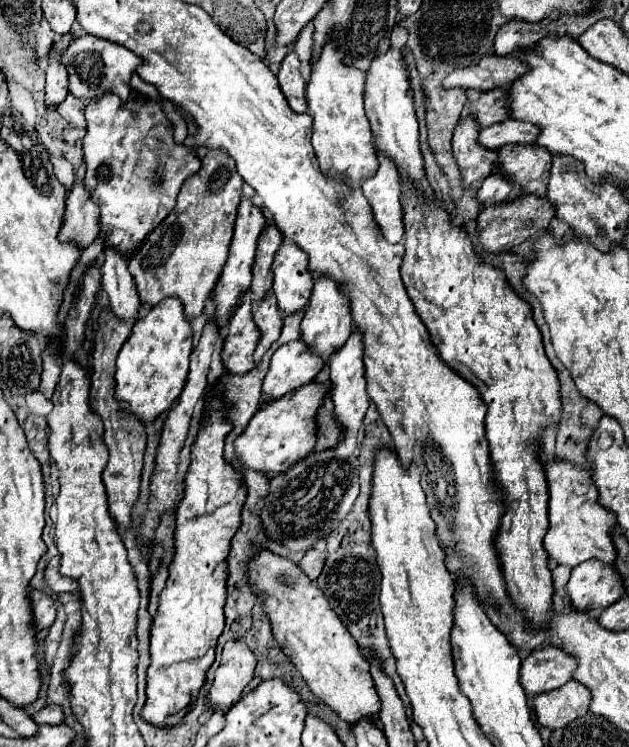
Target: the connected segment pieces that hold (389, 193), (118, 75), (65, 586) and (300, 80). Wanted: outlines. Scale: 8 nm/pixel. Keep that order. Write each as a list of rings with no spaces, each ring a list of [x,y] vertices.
[[[378,149],[378,171],[362,181],[362,191],[372,205],[376,223],[380,225],[384,237],[390,243],[400,243],[404,239],[402,225],[402,205],[400,205],[400,177],[394,161],[382,155]]]
[[[82,35],[72,39],[68,49],[64,49],[60,57],[62,57],[60,59],[62,65],[66,65],[66,71],[68,71],[70,93],[74,97],[84,97],[88,101],[98,95],[104,95],[106,91],[112,91],[122,101],[128,101],[130,77],[136,71],[136,67],[142,63],[130,49],[94,35]]]
[[[60,557],[50,559],[50,563],[48,563],[48,567],[46,567],[46,581],[48,581],[50,589],[56,591],[56,593],[78,591],[78,583],[76,583],[76,579],[70,579],[70,577],[60,575],[58,569],[60,569]]]
[[[292,51],[280,65],[278,81],[280,81],[280,89],[282,89],[284,97],[288,99],[288,105],[292,107],[292,111],[306,113],[308,111],[308,105],[306,105],[306,79],[304,79],[300,67],[302,67],[300,59]]]

